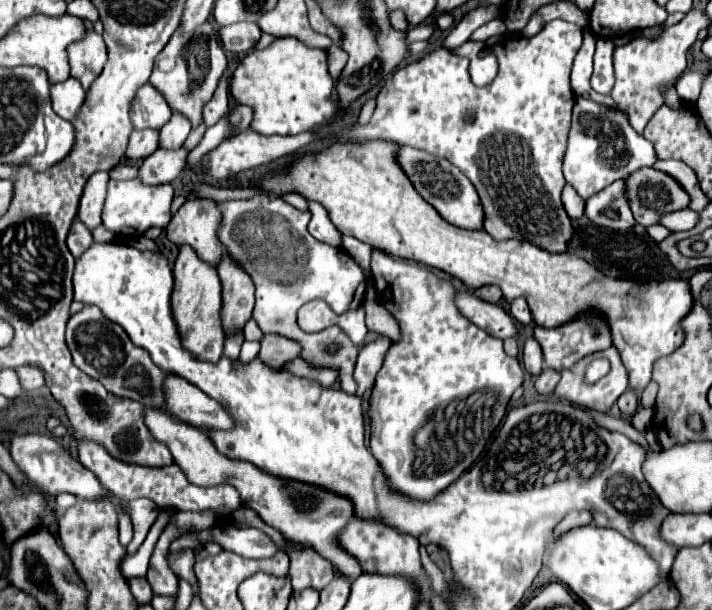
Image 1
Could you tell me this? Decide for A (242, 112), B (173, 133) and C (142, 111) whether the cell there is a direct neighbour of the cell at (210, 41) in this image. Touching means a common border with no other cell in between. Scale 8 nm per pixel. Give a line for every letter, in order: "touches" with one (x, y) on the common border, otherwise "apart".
A: apart
B: touches (184, 117)
C: touches (161, 95)

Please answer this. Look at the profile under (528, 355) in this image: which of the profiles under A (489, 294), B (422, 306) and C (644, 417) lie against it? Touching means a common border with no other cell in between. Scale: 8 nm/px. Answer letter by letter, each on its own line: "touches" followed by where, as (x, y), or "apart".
A: apart
B: touches (523, 369)
C: apart

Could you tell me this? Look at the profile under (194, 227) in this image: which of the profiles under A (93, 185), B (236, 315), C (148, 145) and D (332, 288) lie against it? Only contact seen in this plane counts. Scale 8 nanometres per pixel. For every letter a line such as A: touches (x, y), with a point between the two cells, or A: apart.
A: apart
B: touches (220, 258)
C: apart
D: touches (219, 228)

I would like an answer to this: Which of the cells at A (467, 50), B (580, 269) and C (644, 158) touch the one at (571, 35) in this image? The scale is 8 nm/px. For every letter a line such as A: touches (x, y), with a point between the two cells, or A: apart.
A: touches (460, 54)
B: touches (522, 240)
C: touches (566, 141)

